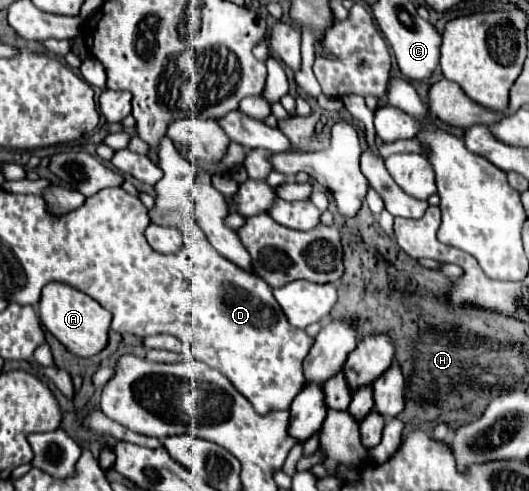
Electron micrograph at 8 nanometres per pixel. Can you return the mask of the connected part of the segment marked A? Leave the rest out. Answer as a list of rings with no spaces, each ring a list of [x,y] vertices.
[[[49,283],[43,289],[39,301],[39,319],[43,327],[61,341],[69,353],[77,357],[93,357],[107,347],[109,341],[109,323],[111,313],[107,313],[93,297],[65,285],[65,283]]]

